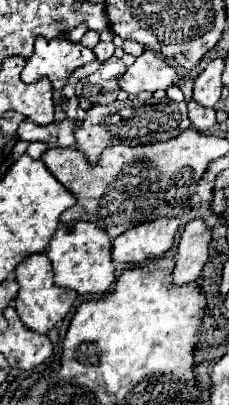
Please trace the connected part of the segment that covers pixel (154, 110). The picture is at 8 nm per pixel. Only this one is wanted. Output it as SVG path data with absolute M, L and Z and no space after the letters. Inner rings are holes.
M140 93L136 99L114 101L112 105L96 105L92 111L86 111L86 119L82 121L82 129L76 131L76 145L84 151L90 163L98 163L100 153L112 145L148 145L158 141L168 141L180 135L184 129L190 127L190 119L186 115L186 101L182 105L164 99L154 105L154 97L150 93Z

